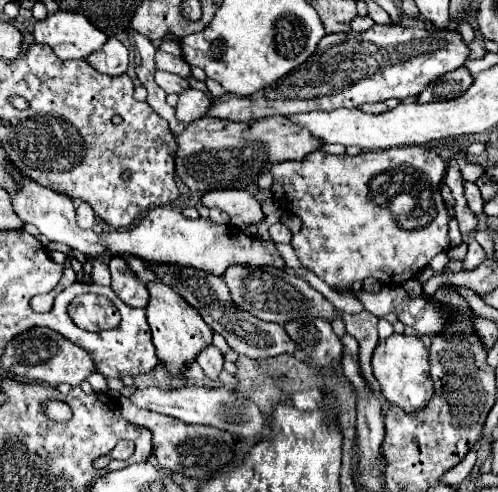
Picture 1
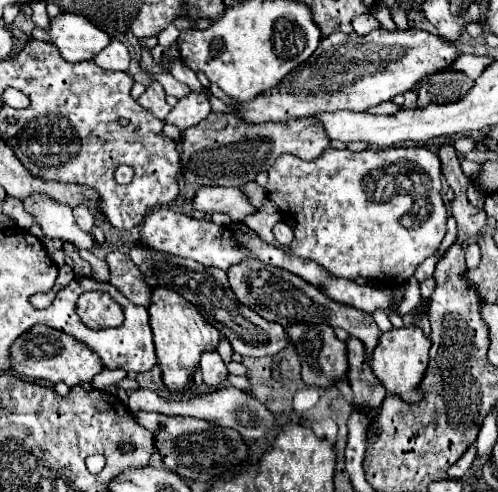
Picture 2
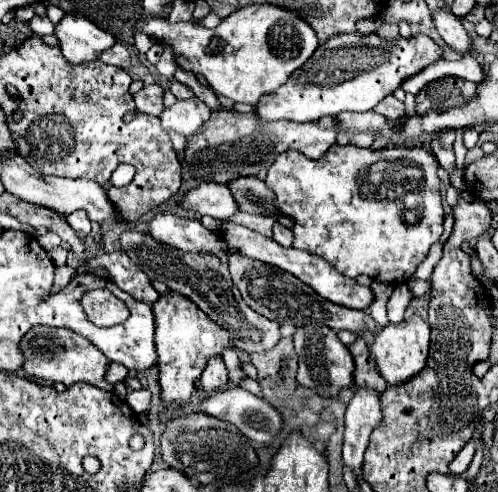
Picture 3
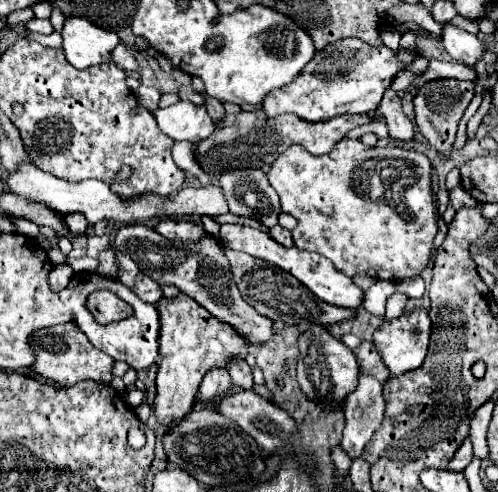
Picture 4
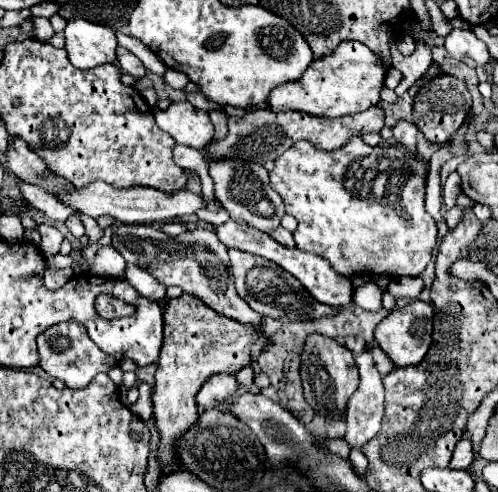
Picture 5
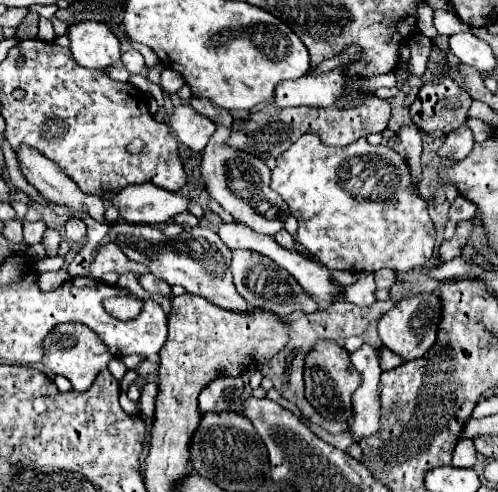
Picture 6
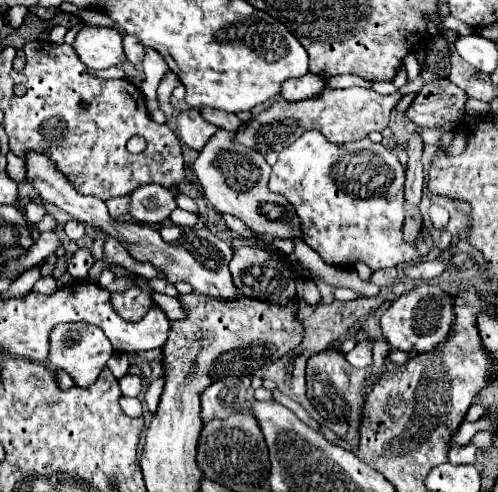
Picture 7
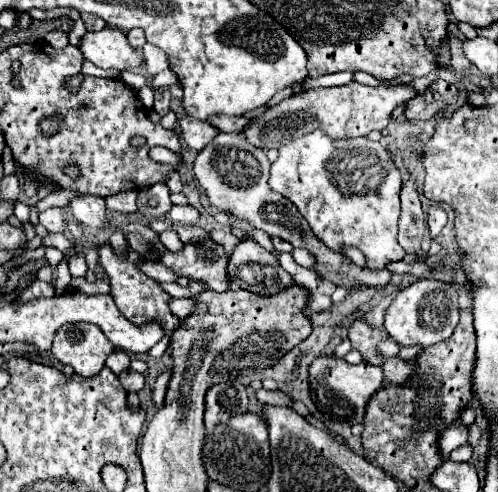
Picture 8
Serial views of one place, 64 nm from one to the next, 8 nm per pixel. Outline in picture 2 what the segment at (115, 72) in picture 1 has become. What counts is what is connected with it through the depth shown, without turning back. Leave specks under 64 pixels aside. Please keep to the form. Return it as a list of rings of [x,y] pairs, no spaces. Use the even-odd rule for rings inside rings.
[[[112,40],[112,44],[108,44],[108,48],[104,48],[100,54],[94,56],[94,64],[100,66],[102,70],[126,72],[128,64],[130,64],[128,48],[120,40]]]

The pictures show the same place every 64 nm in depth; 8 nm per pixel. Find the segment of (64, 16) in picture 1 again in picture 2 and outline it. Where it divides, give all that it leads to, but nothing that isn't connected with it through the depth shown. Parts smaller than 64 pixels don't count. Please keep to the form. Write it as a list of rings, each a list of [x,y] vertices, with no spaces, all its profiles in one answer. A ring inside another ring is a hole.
[[[62,12],[50,20],[48,28],[34,28],[32,36],[36,40],[50,42],[58,48],[64,60],[82,62],[92,60],[110,42],[110,36],[98,30],[80,14]]]

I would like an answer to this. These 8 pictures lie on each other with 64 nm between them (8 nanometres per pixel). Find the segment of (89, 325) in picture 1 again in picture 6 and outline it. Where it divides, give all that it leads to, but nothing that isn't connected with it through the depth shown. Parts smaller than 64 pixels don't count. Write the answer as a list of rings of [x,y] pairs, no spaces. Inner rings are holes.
[[[114,296],[104,300],[104,310],[120,320],[136,318],[142,310],[142,300],[136,296]]]

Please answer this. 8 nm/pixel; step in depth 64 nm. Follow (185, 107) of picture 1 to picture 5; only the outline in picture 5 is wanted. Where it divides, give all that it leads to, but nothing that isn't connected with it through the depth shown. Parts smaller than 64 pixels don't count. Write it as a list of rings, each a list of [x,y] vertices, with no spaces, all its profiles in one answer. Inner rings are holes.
[[[172,102],[166,110],[154,112],[156,124],[178,144],[202,150],[214,136],[208,112],[200,112],[190,102]]]

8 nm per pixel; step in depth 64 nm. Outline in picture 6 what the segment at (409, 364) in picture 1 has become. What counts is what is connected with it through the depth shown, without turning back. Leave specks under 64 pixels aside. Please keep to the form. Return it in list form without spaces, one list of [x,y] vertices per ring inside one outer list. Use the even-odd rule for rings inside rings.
[[[420,294],[398,302],[388,314],[378,322],[378,336],[382,344],[398,354],[404,362],[424,356],[436,342],[436,328],[440,322],[440,298],[434,294]]]

